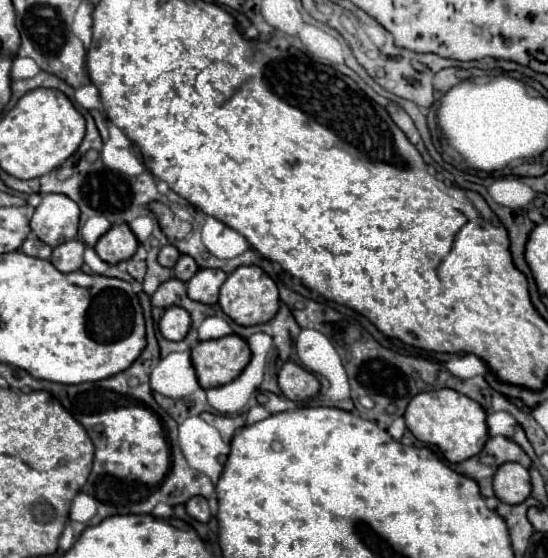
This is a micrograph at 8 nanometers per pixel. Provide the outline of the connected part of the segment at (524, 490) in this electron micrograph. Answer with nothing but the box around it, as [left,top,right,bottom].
[493,462,531,504]

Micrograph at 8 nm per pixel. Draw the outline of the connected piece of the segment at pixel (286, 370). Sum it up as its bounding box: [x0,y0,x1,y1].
[279,362,319,402]

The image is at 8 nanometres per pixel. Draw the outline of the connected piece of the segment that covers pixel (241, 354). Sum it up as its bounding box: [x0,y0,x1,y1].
[191,334,251,388]

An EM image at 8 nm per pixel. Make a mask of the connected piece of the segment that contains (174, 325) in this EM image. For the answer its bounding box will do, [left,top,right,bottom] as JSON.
[159,306,191,340]

